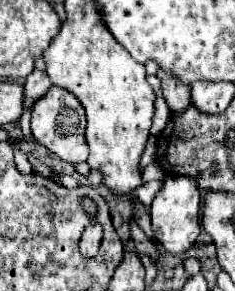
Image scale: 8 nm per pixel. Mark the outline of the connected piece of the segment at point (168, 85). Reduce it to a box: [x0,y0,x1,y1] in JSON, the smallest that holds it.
[157,70,191,112]

